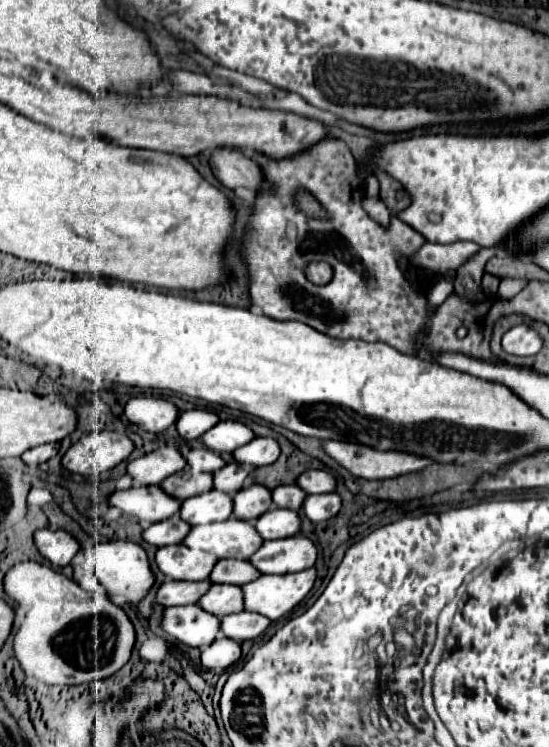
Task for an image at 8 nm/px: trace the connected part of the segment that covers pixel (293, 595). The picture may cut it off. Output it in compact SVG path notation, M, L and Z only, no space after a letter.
M315 568L283 576L259 576L241 586L245 610L277 620L293 610L315 582Z

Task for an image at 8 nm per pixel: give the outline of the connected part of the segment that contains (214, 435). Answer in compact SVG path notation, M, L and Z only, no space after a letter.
M229 420L229 422L219 422L219 424L213 426L211 430L207 430L207 432L201 436L199 442L201 442L207 450L211 450L211 452L215 452L215 454L223 454L223 452L229 452L229 454L231 454L231 452L237 450L239 446L251 442L253 436L255 436L255 434L253 434L245 424Z

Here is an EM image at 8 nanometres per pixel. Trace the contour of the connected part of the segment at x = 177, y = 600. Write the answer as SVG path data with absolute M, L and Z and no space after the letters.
M165 580L157 588L157 604L161 606L181 606L181 604L195 604L201 594L211 586L209 580L177 581Z

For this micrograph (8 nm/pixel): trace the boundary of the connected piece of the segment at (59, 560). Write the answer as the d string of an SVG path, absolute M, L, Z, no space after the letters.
M51 528L35 530L33 542L35 542L39 554L43 558L47 558L53 566L59 566L59 568L67 566L71 562L71 558L79 552L77 540L63 530L51 530Z

